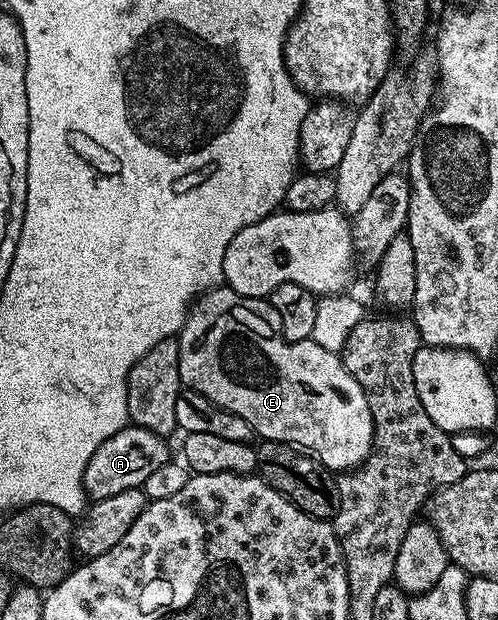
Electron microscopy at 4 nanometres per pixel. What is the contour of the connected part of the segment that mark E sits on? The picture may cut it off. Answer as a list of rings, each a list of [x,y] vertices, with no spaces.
[[[215,288],[206,291],[201,298],[191,305],[182,330],[176,335],[178,340],[178,367],[183,387],[195,390],[204,395],[212,404],[240,416],[240,420],[248,420],[259,439],[268,442],[289,443],[290,446],[303,452],[309,452],[330,472],[353,472],[366,461],[374,446],[374,425],[372,424],[372,408],[368,408],[368,396],[364,396],[364,388],[356,384],[352,372],[342,363],[338,354],[328,352],[328,348],[320,348],[313,338],[290,342],[282,335],[280,316],[276,316],[276,308],[265,298],[245,298],[229,288]]]

